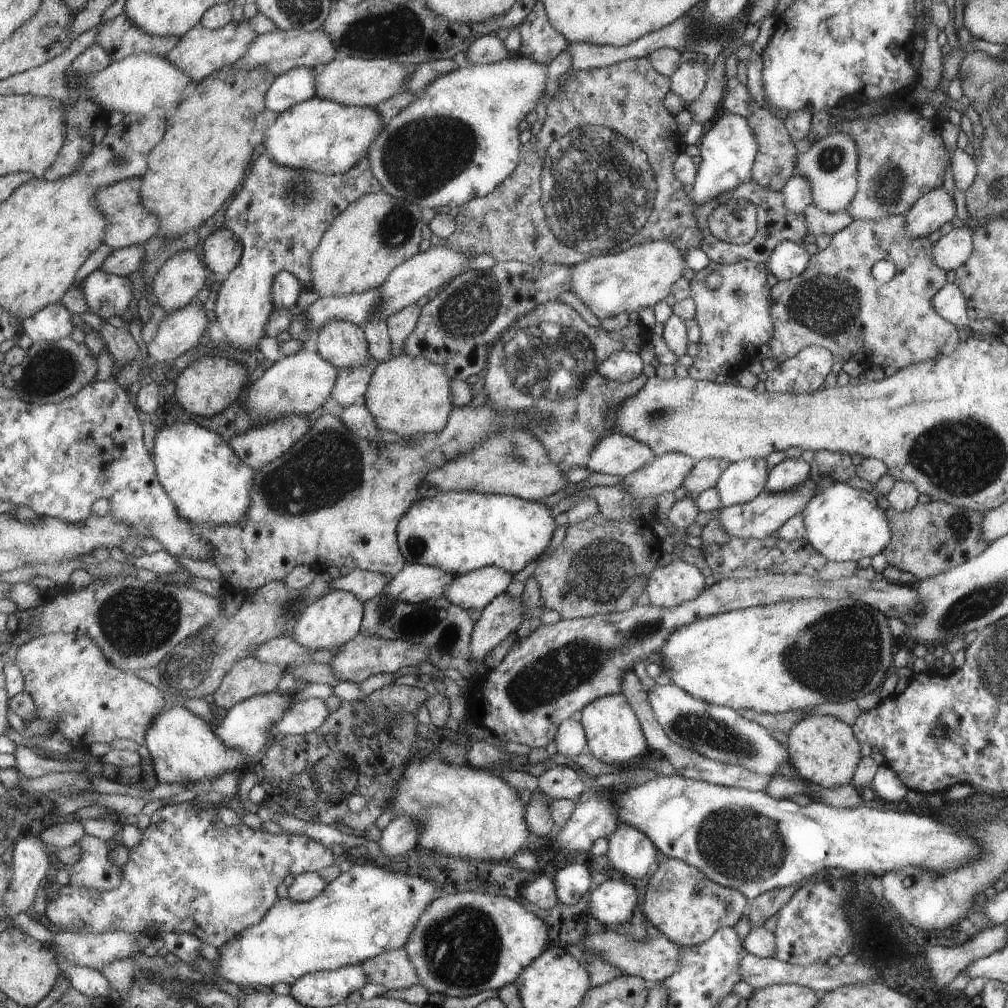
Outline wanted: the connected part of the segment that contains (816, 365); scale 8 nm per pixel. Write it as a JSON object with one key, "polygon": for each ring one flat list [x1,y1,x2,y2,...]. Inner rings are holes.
{"polygon":[[807,346,785,362,779,362,764,380,765,391,770,393,809,394,815,392,823,382,831,380,832,354,821,346]]}

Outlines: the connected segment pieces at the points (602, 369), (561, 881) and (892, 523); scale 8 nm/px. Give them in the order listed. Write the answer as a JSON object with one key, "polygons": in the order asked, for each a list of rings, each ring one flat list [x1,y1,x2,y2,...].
{"polygons":[[[617,351,601,362,598,371,603,378,624,383,641,375,641,368,643,362,638,354]],[[567,864,558,869,552,877,556,885,558,902,571,905,579,902,579,898,589,890,591,876,586,864]],[[931,499,924,504,916,503,909,510,897,511,890,505,885,510,888,514,888,525,891,527,892,542,881,550,888,565,894,566,901,572,909,572,915,579,935,576,949,567,963,564,968,558,979,556,988,545,981,538,981,518,984,514,973,512,967,508,959,508,941,501]]]}

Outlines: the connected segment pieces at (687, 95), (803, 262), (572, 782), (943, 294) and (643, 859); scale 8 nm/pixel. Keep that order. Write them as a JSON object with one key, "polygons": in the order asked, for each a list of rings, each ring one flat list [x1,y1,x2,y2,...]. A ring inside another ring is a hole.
{"polygons":[[[704,61,681,62,679,68,669,77,671,80,670,91,679,96,681,104,685,107,689,106,703,90,710,71]],[[791,241,780,242,767,260,769,274,775,276,778,281,793,278,804,272,809,258,804,244]],[[553,765,537,776,537,788,548,799,575,800,581,794,584,783,577,772,566,765]],[[945,283,943,288,937,290,932,297,933,310,937,311,941,318,953,323,958,329,969,324,970,318,966,313,965,297,958,286,953,283]],[[621,822,616,825,616,829,613,830,609,836,607,836,607,858,608,864,611,866,614,874,621,872,623,877,633,878,633,880,639,880,643,878,645,874,650,871,650,866,653,860,655,860,655,846,641,830]]]}

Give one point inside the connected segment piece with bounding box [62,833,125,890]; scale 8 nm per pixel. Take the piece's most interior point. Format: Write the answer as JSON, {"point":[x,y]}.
{"point":[95,871]}

